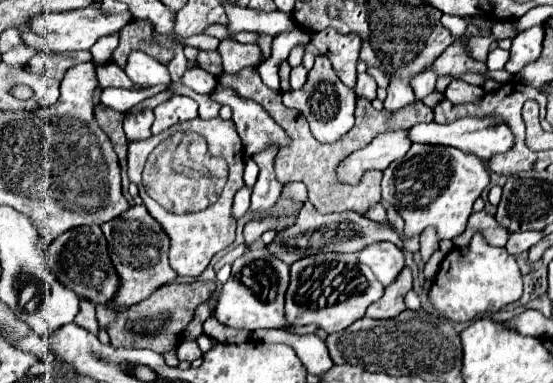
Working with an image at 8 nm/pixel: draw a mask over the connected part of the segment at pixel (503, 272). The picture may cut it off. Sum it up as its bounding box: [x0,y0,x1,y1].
[428,234,522,322]

